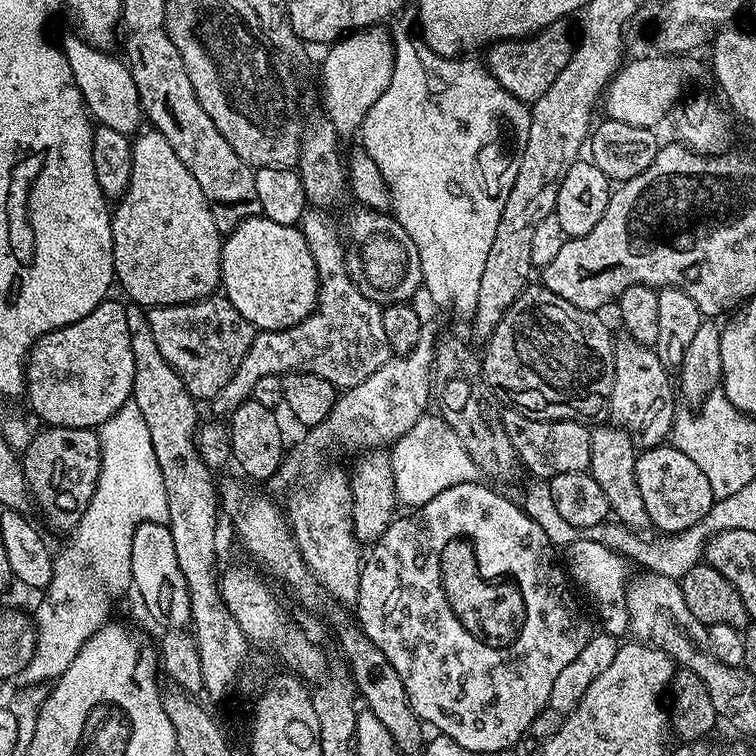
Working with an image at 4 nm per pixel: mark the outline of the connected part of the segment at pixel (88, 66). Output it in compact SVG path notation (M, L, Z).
M73 34L62 40L62 47L91 119L97 125L110 130L135 133L141 127L140 120L142 124L142 109L138 98L138 86L134 86L132 69L127 63L120 58L115 60L110 56L112 54L103 48L95 48L79 34Z

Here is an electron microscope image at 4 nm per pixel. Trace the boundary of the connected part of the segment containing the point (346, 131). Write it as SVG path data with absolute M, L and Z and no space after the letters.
M384 26L353 30L335 41L327 49L324 65L320 68L320 80L324 83L324 108L341 137L355 137L370 110L374 99L372 87L390 82L392 67L396 61L396 44L388 37Z

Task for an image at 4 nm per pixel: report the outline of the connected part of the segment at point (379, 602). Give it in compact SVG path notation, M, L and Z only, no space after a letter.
M481 482L450 486L450 490L442 490L442 494L434 494L430 502L423 508L409 511L409 516L401 515L393 519L388 529L371 545L372 553L363 557L360 565L360 581L358 582L358 598L354 605L354 615L360 629L386 654L390 666L398 670L398 678L402 678L402 686L406 686L406 698L414 710L414 714L425 725L433 724L435 731L442 736L450 737L458 746L466 746L466 750L474 750L477 754L484 752L507 753L526 734L526 726L538 718L543 708L548 707L550 690L554 687L558 674L578 658L582 646L586 646L590 629L588 620L580 613L572 592L568 589L569 577L556 565L557 549L546 538L546 530L538 526L519 503L507 500L500 492L487 488Z

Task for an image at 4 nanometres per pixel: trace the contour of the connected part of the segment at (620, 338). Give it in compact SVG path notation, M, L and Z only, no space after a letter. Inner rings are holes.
M620 334L612 341L614 348L614 390L610 394L610 416L619 427L628 433L637 449L659 448L669 439L672 423L678 409L678 396L674 391L674 380L670 377L669 369L662 366L655 347L642 344L630 338L627 334Z

